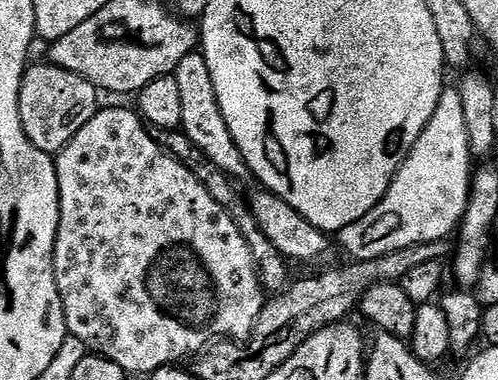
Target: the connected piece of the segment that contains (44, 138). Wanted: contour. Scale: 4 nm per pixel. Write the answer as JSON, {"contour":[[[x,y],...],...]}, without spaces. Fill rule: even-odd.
{"contour":[[[52,64],[30,65],[19,88],[19,120],[27,140],[54,156],[97,114],[99,91],[86,78]]]}

